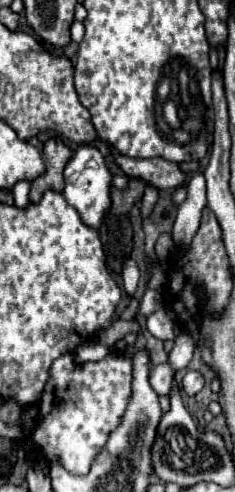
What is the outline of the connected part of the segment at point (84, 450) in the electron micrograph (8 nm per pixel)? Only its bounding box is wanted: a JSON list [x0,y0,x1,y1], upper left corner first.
[30,355,132,475]

